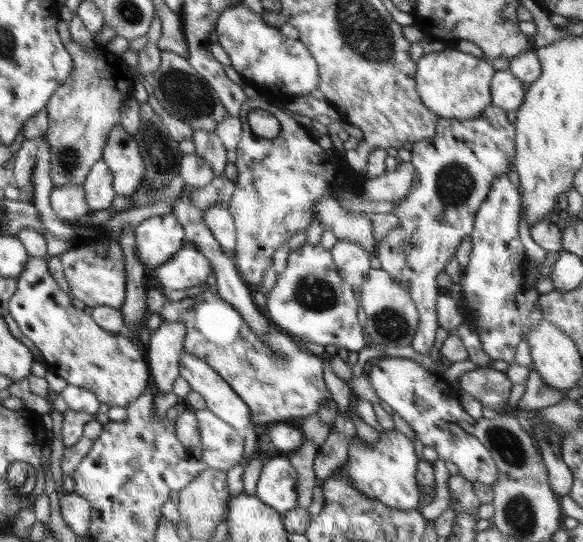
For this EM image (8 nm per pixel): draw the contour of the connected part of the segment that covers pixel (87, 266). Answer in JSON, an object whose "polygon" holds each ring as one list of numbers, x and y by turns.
{"polygon":[[116,238,100,243,89,243,89,246,74,245,60,254,65,280,73,298,82,300,87,310,93,307,110,307,120,309,126,297,125,255]]}

